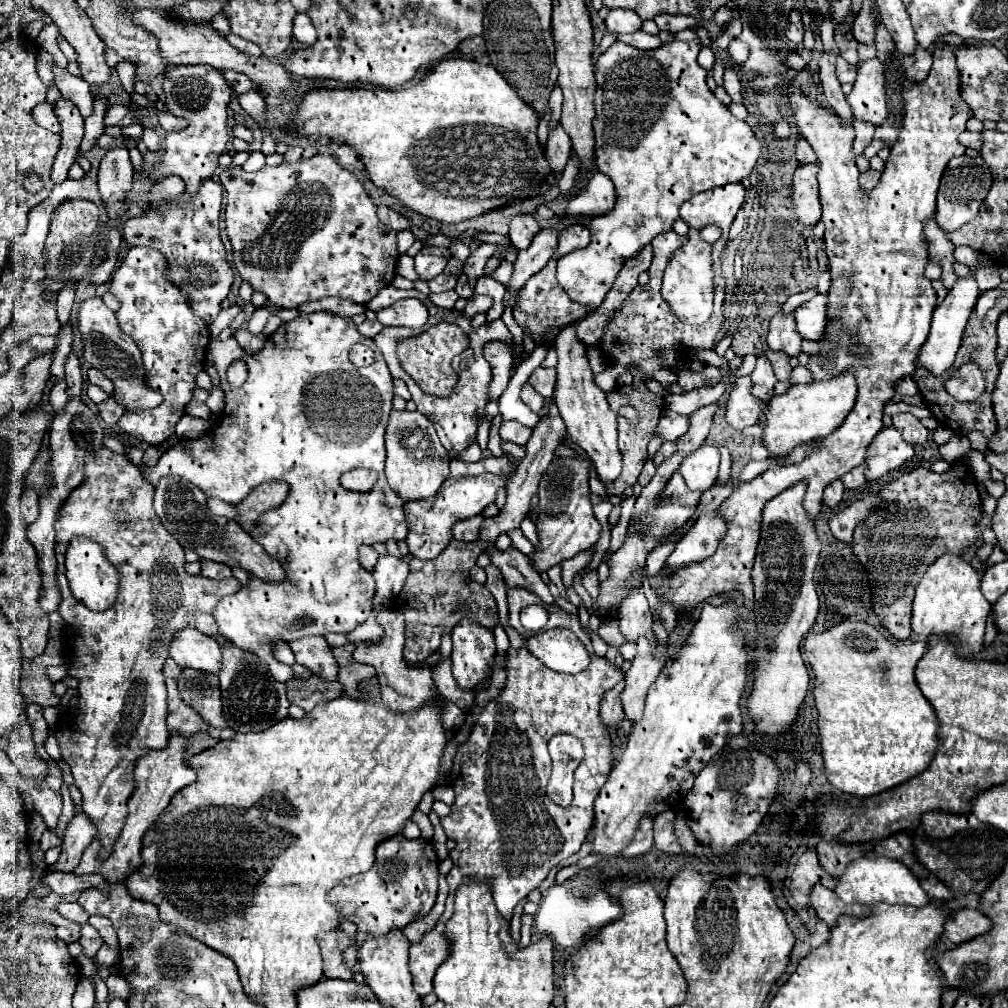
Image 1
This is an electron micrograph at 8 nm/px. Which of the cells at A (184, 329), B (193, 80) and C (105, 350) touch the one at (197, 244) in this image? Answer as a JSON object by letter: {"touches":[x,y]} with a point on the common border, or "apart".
{"A":{"touches":[172,282]},"B":{"touches":[199,185]},"C":"apart"}

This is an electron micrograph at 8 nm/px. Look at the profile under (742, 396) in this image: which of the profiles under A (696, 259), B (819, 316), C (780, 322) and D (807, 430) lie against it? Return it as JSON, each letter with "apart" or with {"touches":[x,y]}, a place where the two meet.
{"A":"apart","B":"apart","C":"apart","D":{"touches":[762,412]}}

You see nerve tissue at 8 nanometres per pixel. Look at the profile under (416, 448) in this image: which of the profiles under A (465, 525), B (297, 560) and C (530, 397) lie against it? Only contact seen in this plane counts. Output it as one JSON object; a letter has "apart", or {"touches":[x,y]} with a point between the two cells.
{"A":"apart","B":{"touches":[385,454]},"C":"apart"}

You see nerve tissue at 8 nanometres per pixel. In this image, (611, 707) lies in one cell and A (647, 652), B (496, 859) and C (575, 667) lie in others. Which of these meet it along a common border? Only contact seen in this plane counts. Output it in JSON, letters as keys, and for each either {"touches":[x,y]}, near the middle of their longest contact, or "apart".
{"A":{"touches":[621,701]},"B":{"touches":[600,702]},"C":"apart"}

